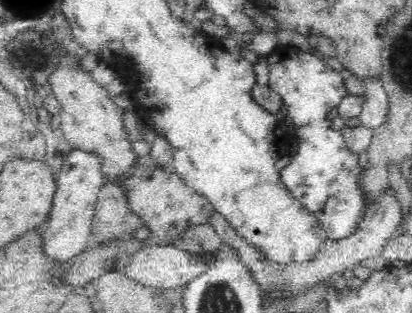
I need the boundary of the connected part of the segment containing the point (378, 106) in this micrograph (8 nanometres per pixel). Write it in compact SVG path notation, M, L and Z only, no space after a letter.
M370 80L370 82L363 82L363 85L365 94L362 96L364 101L359 114L360 124L375 129L386 120L388 97L381 80Z

